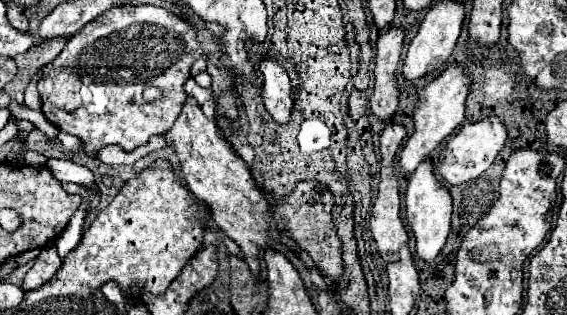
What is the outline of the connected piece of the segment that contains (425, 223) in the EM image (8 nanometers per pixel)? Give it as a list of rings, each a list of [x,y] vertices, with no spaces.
[[[430,158],[424,160],[412,172],[404,198],[406,198],[406,220],[410,222],[410,228],[416,236],[416,252],[422,260],[430,262],[446,244],[450,232],[450,216],[452,216],[452,196],[448,188],[434,176],[434,166]]]

